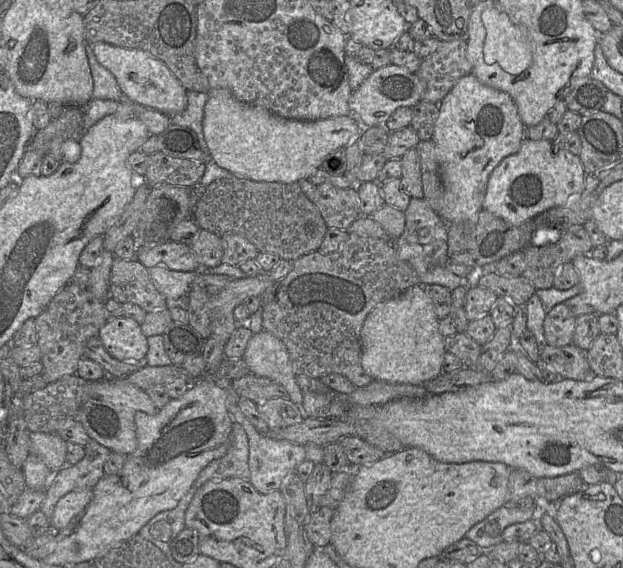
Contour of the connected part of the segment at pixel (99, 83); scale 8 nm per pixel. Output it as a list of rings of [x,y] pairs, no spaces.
[[[86,44],[90,70],[94,82],[93,99],[114,100],[121,103],[133,103],[121,91],[115,76],[102,66],[92,49],[92,45]]]

